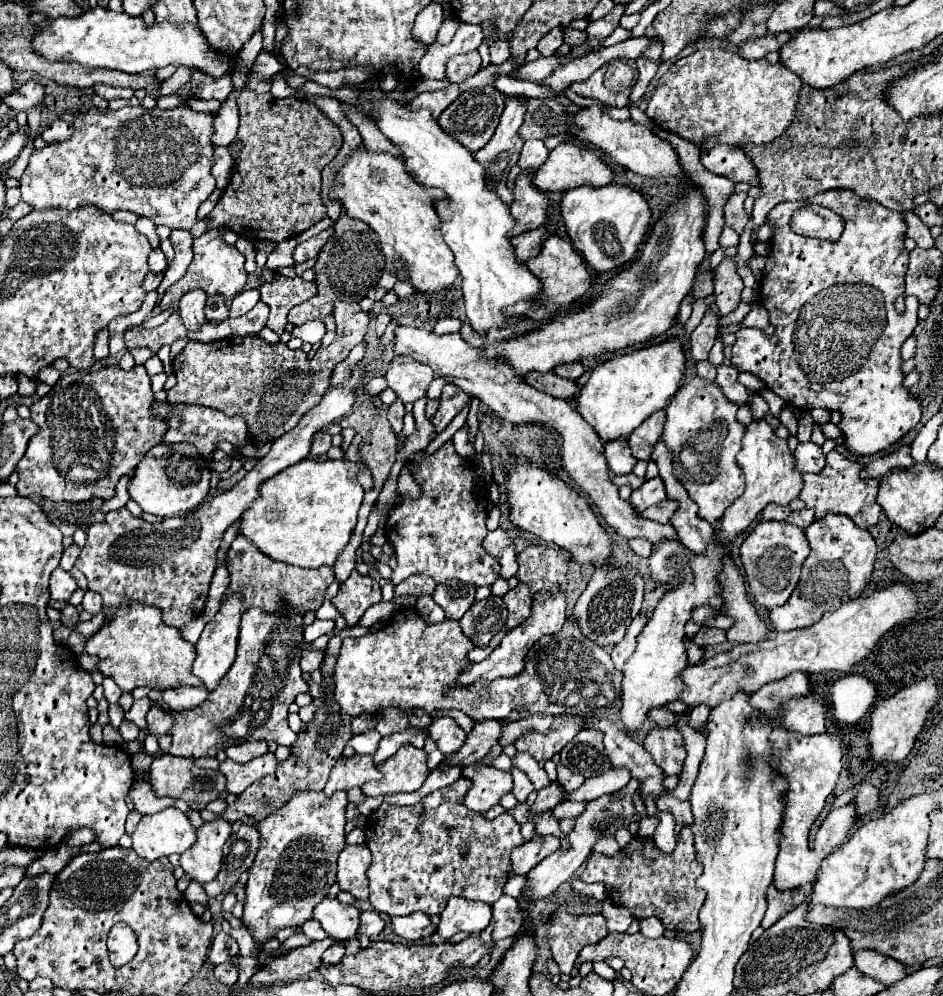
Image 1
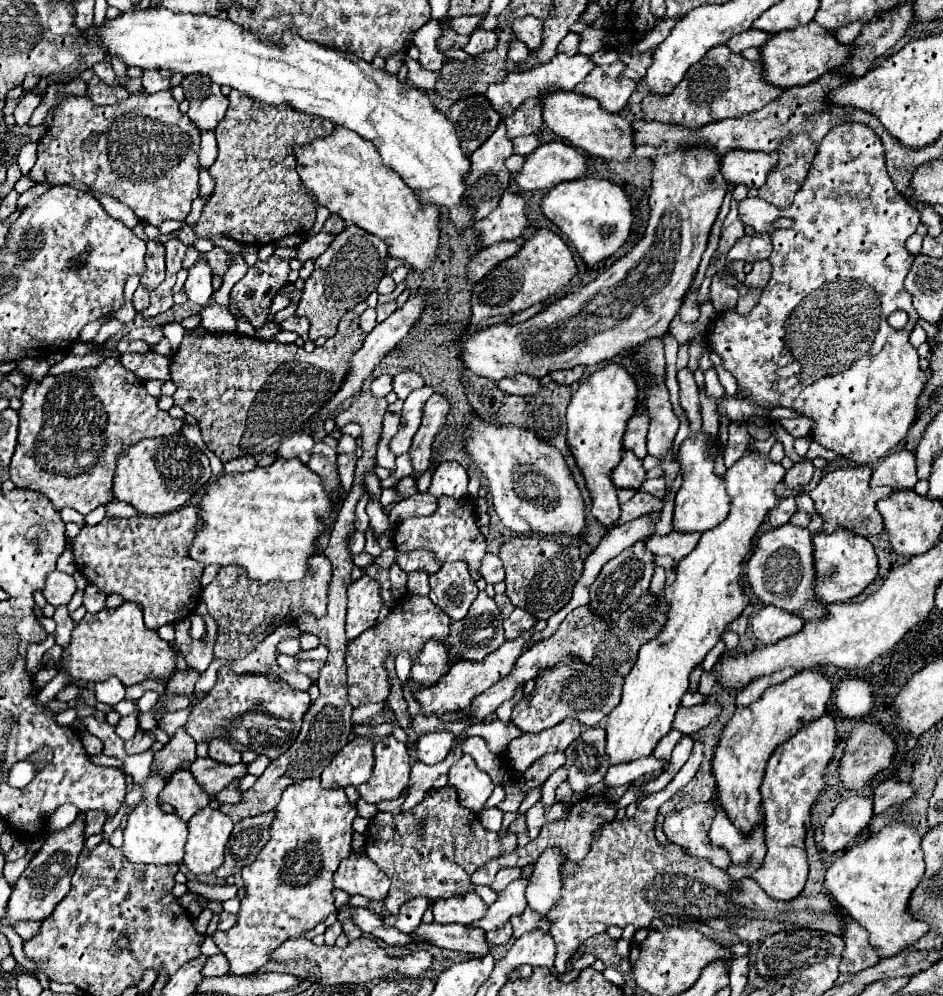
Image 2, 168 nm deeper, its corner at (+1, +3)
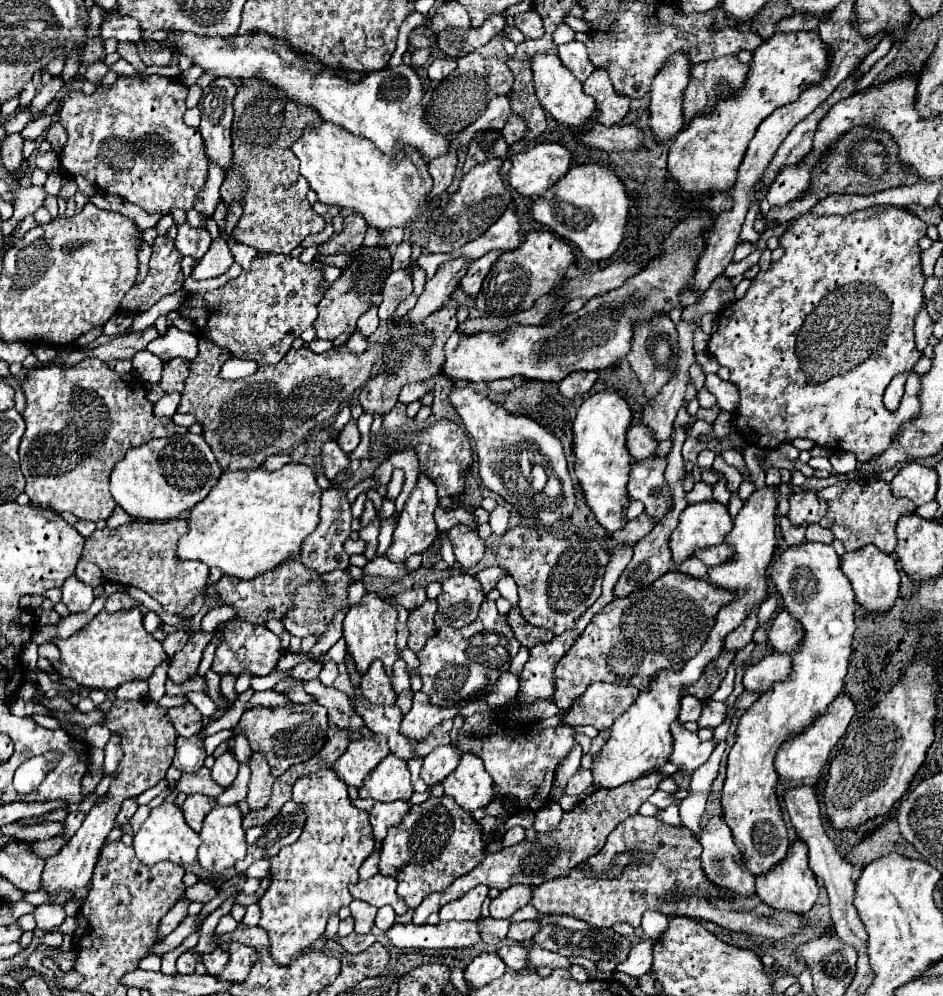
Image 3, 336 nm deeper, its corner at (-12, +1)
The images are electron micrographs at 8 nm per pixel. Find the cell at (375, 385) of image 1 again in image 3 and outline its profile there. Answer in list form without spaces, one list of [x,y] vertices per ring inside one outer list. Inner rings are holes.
[[[417,382],[417,384],[405,384],[403,390],[401,390],[401,394],[399,394],[399,402],[411,404],[411,402],[421,400],[429,392],[433,392],[433,390],[427,384],[421,384],[421,382]]]

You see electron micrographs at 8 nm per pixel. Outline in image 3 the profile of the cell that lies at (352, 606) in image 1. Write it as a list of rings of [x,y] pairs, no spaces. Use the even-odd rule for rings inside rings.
[[[375,592],[365,594],[359,604],[355,604],[355,606],[349,608],[349,612],[345,614],[345,620],[343,620],[343,638],[347,642],[347,652],[353,658],[355,670],[359,674],[365,674],[369,670],[371,662],[381,660],[383,668],[385,668],[385,672],[387,672],[387,676],[391,680],[391,676],[393,676],[393,664],[399,658],[397,644],[395,644],[395,636],[397,636],[395,622],[397,622],[395,608],[389,606],[387,600],[381,598]]]

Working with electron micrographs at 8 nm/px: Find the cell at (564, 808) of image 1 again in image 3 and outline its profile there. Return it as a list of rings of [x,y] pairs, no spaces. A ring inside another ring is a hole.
[[[657,790],[657,794],[653,794],[653,796],[649,798],[649,802],[651,802],[653,806],[657,806],[659,810],[665,810],[665,808],[671,806],[671,804],[677,804],[677,806],[679,806],[679,800],[675,800],[673,796],[669,796],[669,794],[661,792],[661,790]]]

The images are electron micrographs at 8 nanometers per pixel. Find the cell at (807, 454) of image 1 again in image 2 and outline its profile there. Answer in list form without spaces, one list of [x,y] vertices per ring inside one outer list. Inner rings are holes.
[[[804,458],[800,462],[796,462],[784,476],[784,482],[788,486],[802,486],[802,484],[808,484],[812,480],[812,474],[814,474],[814,466],[812,466],[812,460],[810,458]]]

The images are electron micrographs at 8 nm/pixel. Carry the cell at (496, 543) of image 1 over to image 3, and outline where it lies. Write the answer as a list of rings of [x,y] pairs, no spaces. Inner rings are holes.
[[[493,566],[493,568],[489,568],[489,570],[481,570],[481,572],[475,574],[475,578],[481,582],[481,588],[483,588],[485,594],[489,594],[489,592],[495,588],[497,580],[503,578],[503,576],[507,576],[507,572],[501,570],[501,568],[497,568],[497,566]]]

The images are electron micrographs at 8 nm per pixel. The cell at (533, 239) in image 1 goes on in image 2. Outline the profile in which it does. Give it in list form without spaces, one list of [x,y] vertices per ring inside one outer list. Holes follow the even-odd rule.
[[[504,240],[498,244],[492,244],[488,248],[482,248],[468,264],[468,278],[472,282],[478,282],[482,276],[486,276],[496,264],[502,260],[514,256],[522,248],[522,240]]]

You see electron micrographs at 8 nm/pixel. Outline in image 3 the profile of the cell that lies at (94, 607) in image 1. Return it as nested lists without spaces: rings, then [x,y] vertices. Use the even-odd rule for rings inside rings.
[[[115,592],[115,594],[107,596],[105,610],[109,610],[109,612],[119,612],[119,610],[131,610],[131,608],[139,608],[143,614],[147,612],[145,606],[139,604],[137,600],[133,600],[127,592]]]

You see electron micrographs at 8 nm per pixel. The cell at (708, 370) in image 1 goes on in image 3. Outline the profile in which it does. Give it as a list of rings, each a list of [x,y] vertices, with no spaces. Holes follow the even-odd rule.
[[[717,474],[717,476],[719,476],[719,484],[713,488],[713,500],[719,502],[719,504],[723,504],[723,506],[729,506],[731,494],[729,494],[729,490],[725,486],[725,478],[721,474]]]

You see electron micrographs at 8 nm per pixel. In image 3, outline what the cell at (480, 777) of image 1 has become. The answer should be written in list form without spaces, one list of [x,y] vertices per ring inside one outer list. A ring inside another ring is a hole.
[[[461,754],[457,770],[443,782],[445,796],[451,796],[463,810],[473,812],[493,800],[493,778],[475,754]]]

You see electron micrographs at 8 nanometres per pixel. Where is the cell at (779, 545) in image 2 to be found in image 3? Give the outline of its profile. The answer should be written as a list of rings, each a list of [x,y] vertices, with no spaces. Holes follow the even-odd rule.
[[[805,542],[801,546],[793,546],[783,550],[783,554],[771,564],[771,580],[777,586],[777,590],[783,596],[783,606],[787,612],[797,618],[803,626],[803,640],[797,650],[791,652],[791,674],[787,680],[775,682],[739,720],[737,726],[737,738],[729,752],[729,764],[727,764],[727,780],[723,786],[723,818],[731,826],[733,840],[743,854],[743,862],[747,870],[755,876],[767,872],[775,864],[779,864],[787,850],[789,850],[789,836],[787,826],[781,816],[781,808],[775,794],[777,784],[777,772],[773,768],[773,758],[779,750],[779,746],[791,738],[803,732],[817,716],[821,716],[827,706],[837,698],[837,694],[843,690],[843,680],[847,674],[853,634],[855,634],[855,594],[851,588],[851,582],[841,572],[839,556],[835,554],[833,546],[819,544],[819,542]]]

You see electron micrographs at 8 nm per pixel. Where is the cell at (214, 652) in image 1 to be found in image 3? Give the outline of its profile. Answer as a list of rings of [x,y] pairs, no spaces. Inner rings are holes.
[[[187,702],[185,706],[179,706],[179,708],[171,708],[167,712],[167,716],[171,718],[177,736],[183,736],[183,738],[191,738],[191,736],[199,734],[201,726],[203,726],[201,712],[191,702]]]

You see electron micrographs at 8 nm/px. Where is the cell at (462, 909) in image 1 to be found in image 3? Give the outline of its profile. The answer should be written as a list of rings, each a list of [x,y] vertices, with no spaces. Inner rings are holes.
[[[477,886],[477,888],[469,890],[459,900],[453,900],[453,902],[445,904],[439,912],[439,918],[441,920],[459,920],[459,922],[477,920],[479,914],[481,914],[481,904],[487,898],[487,892],[489,892],[487,886]]]

